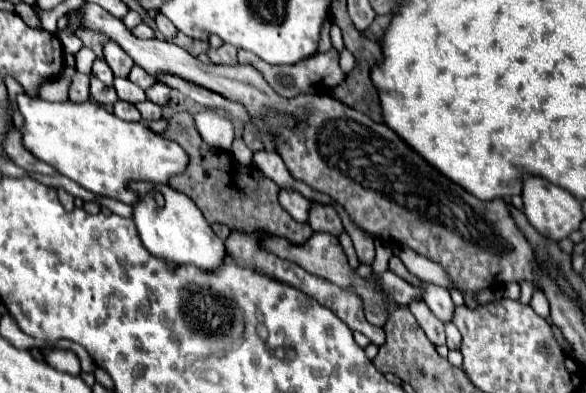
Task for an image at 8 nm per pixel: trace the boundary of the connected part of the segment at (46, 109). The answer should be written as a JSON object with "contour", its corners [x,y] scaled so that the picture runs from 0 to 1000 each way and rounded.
{"contour":[[[32,239],[29,244],[29,265],[32,280],[43,300],[43,326],[39,336],[39,372],[56,387],[67,407],[87,417],[90,427],[97,427],[108,448],[128,458],[135,473],[148,478],[152,489],[166,494],[166,499],[179,499],[179,504],[196,504],[206,509],[213,519],[234,519],[237,494],[227,489],[220,478],[224,463],[258,463],[265,478],[258,483],[261,504],[268,509],[268,519],[275,519],[275,489],[268,483],[268,473],[275,468],[288,468],[288,458],[309,438],[316,438],[323,397],[319,387],[302,372],[302,361],[282,356],[278,341],[261,336],[247,310],[213,310],[206,300],[200,300],[193,285],[183,285],[172,265],[148,254],[142,265],[125,265],[121,254],[114,260],[80,260],[80,254],[56,254],[46,239]]]}

